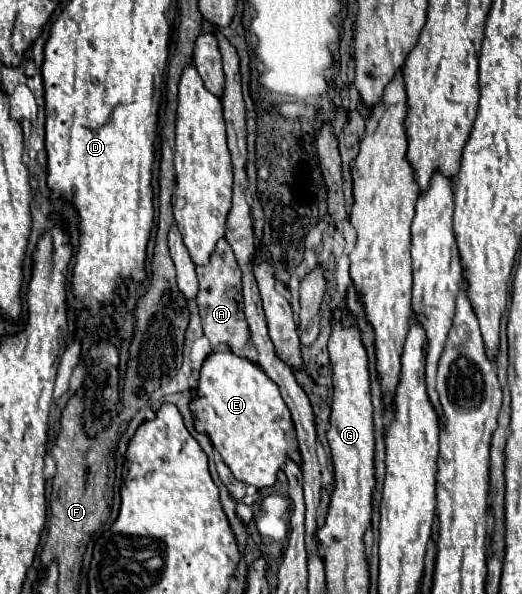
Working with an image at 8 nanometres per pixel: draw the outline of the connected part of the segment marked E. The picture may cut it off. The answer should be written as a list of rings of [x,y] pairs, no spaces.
[[[211,353],[201,367],[199,387],[193,391],[193,397],[195,399],[191,403],[191,411],[195,415],[197,431],[209,435],[213,447],[219,451],[237,481],[253,485],[257,489],[273,487],[277,473],[287,459],[301,467],[301,453],[291,413],[279,393],[279,387],[265,375],[265,371],[257,363],[249,363],[235,353]]]

